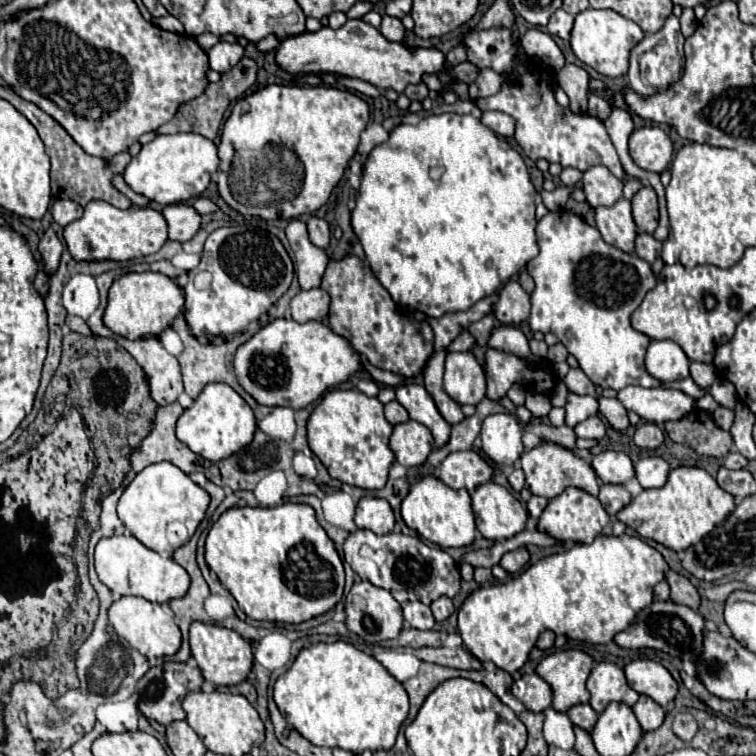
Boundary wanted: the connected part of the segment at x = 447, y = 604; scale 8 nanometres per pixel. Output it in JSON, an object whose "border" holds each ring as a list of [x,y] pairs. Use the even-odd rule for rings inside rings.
{"border":[[[438,597],[436,601],[432,601],[430,609],[432,609],[436,621],[444,621],[454,611],[454,605],[452,605],[452,601],[448,597]]]}

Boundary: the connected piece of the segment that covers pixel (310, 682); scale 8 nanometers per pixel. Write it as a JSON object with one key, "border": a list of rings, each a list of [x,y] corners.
{"border":[[[350,643],[304,647],[292,667],[274,683],[274,701],[282,717],[312,745],[340,747],[360,755],[364,749],[390,749],[408,715],[408,695],[374,657]]]}

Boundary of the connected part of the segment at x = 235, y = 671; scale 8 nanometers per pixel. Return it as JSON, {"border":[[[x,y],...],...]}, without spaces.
{"border":[[[194,621],[190,625],[190,649],[192,649],[192,657],[196,659],[204,679],[208,679],[210,683],[218,685],[236,685],[242,683],[246,679],[246,675],[250,673],[250,667],[254,663],[252,657],[252,645],[250,641],[242,639],[236,631],[214,625],[214,623],[200,623]]]}

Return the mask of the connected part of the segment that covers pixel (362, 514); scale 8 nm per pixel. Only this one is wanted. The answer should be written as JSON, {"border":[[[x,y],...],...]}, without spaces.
{"border":[[[362,497],[356,505],[354,523],[358,529],[370,529],[376,535],[384,535],[394,527],[394,513],[386,499]]]}

